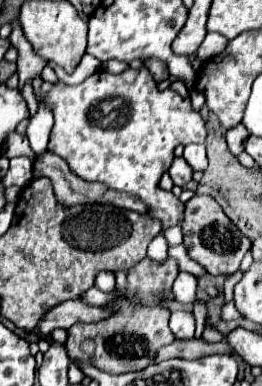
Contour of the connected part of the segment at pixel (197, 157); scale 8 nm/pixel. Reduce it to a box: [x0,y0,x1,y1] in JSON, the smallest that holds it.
[183,144,207,170]

